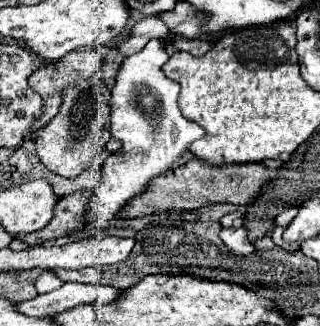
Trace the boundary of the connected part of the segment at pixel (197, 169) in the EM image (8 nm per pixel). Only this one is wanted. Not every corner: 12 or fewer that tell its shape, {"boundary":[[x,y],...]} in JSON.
{"boundary":[[193,158],[131,200],[127,218],[249,204],[271,178],[261,164]]}

